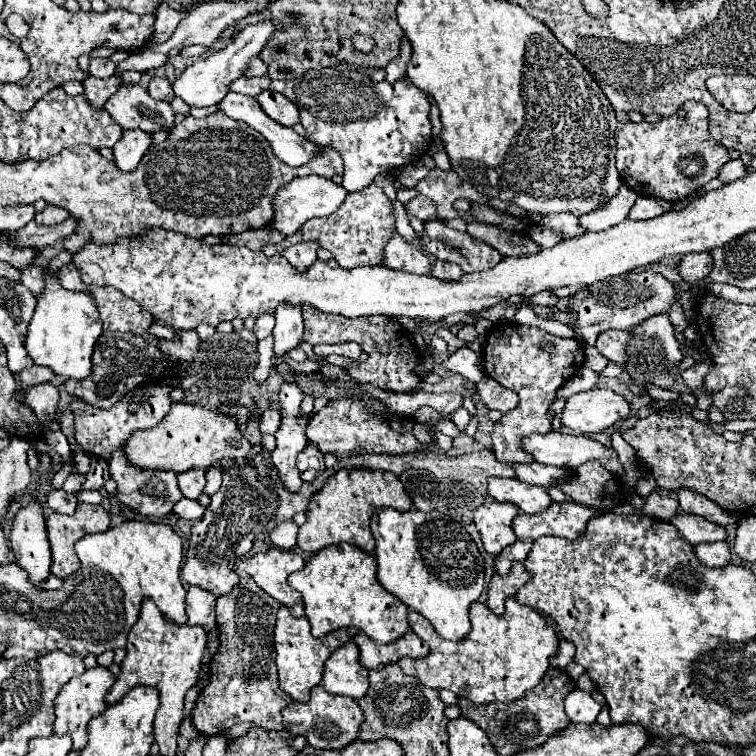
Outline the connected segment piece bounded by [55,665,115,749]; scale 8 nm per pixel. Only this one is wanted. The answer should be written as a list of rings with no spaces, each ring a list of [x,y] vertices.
[[[95,665],[93,669],[87,669],[83,675],[71,679],[67,685],[63,685],[63,691],[59,691],[59,699],[55,699],[55,733],[71,735],[73,749],[83,749],[87,745],[87,723],[91,717],[101,715],[107,707],[105,695],[113,683],[115,675],[107,667]]]

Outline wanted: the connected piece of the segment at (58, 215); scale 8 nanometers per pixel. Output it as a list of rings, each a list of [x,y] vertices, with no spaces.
[[[47,205],[43,211],[39,211],[39,213],[35,215],[35,221],[37,221],[39,225],[57,225],[57,223],[65,221],[67,217],[69,217],[69,213],[67,213],[65,209],[59,209],[59,207],[55,207],[55,205]]]

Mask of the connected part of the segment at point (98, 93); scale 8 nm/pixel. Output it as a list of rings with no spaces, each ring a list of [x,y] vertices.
[[[89,75],[85,81],[81,81],[81,85],[83,85],[83,95],[87,97],[89,105],[93,109],[103,109],[103,105],[117,91],[121,81],[117,79],[117,75],[109,79],[95,79],[93,75]]]

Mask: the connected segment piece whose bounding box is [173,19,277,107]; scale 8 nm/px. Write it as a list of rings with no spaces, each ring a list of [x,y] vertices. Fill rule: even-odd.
[[[265,19],[265,21],[259,21],[259,23],[251,23],[247,27],[243,27],[239,31],[239,35],[233,35],[231,37],[231,43],[227,47],[223,47],[221,51],[215,51],[211,53],[209,57],[205,59],[199,59],[195,61],[193,65],[189,65],[181,77],[175,79],[173,83],[173,91],[175,95],[179,95],[185,103],[189,103],[191,107],[207,107],[207,105],[217,105],[227,93],[229,93],[229,85],[243,77],[245,75],[245,69],[249,67],[249,61],[259,57],[261,51],[263,51],[263,45],[269,43],[271,37],[275,37],[275,23]]]

